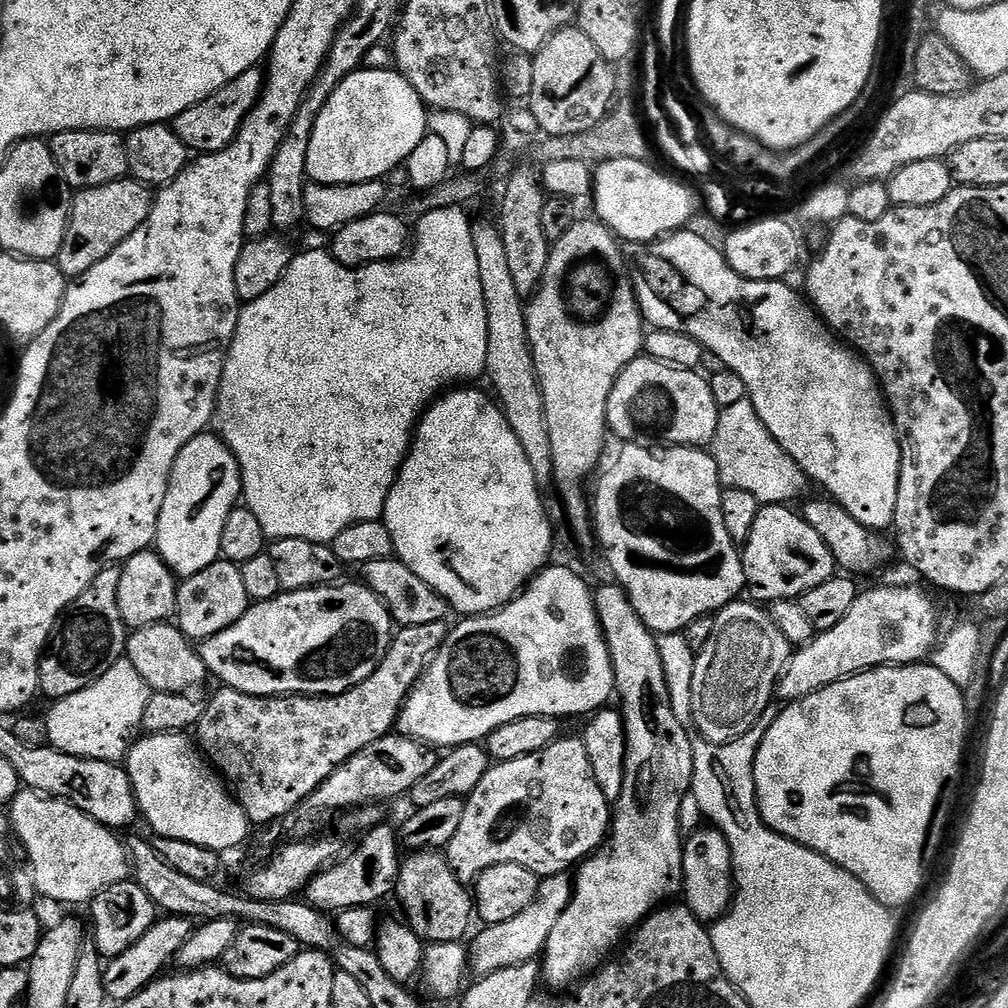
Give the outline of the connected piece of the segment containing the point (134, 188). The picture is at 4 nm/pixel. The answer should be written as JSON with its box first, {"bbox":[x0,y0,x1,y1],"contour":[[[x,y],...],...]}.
{"bbox":[58,178,153,278],"contour":[[[131,178],[110,182],[106,186],[79,189],[72,197],[68,233],[58,257],[64,277],[75,278],[86,274],[90,266],[98,266],[102,258],[111,254],[123,240],[130,238],[130,234],[146,222],[153,199],[149,185]]]}

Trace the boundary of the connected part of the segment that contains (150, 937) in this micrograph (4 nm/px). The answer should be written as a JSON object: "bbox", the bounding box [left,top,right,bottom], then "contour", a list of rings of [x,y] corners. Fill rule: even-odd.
{"bbox":[104,915,194,1002],"contour":[[[165,915],[157,919],[152,928],[146,930],[146,934],[138,938],[134,946],[130,946],[130,950],[111,957],[104,966],[104,985],[109,1001],[123,1002],[138,995],[147,984],[152,983],[167,969],[164,967],[168,963],[171,965],[175,961],[178,950],[182,950],[193,931],[194,924],[189,917]]]}

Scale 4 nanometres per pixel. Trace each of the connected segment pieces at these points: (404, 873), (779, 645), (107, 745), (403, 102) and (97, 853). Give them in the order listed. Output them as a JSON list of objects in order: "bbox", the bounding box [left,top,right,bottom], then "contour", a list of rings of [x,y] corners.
[{"bbox":[394,851,474,944],"contour":[[[443,851],[408,852],[400,862],[394,900],[400,903],[408,927],[428,944],[458,944],[465,939],[464,935],[469,935],[468,927],[474,921],[474,896],[462,882],[458,882]]]},{"bbox":[692,602,794,744],"contour":[[[733,602],[715,613],[714,632],[700,652],[696,653],[692,675],[692,724],[699,735],[711,744],[728,744],[761,723],[768,703],[777,695],[777,684],[794,653],[794,645],[764,612],[759,603]]]},{"bbox":[46,658,152,764],"contour":[[[122,658],[98,682],[86,686],[86,690],[78,690],[78,694],[70,694],[51,705],[52,709],[46,713],[48,744],[60,752],[87,760],[111,764],[127,761],[128,752],[142,729],[142,713],[152,693],[142,674]]]},{"bbox":[306,67,454,192],"contour":[[[368,67],[350,73],[336,87],[334,94],[330,94],[326,106],[322,106],[322,114],[318,114],[314,122],[310,154],[306,154],[309,181],[314,184],[357,184],[367,180],[384,180],[387,172],[394,171],[403,160],[408,160],[408,178],[416,187],[414,189],[421,192],[438,186],[451,175],[450,164],[454,158],[446,139],[436,133],[429,133],[429,109],[399,71],[391,67]]]},{"bbox":[10,790,130,904],"contour":[[[21,790],[12,799],[10,805],[10,828],[24,843],[24,852],[28,855],[28,864],[32,867],[30,883],[37,893],[48,900],[57,900],[60,904],[84,904],[96,899],[102,890],[120,884],[130,876],[130,857],[125,841],[119,840],[117,833],[105,824],[99,824],[90,814],[78,810],[78,806],[58,800],[54,796],[45,796],[31,790]]]}]

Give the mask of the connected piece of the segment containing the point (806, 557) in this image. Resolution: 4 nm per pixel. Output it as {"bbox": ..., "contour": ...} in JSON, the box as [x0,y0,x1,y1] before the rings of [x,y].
{"bbox":[742,504,838,602],"contour":[[[769,504],[761,507],[758,518],[754,518],[754,530],[750,538],[743,541],[742,559],[747,591],[756,602],[795,601],[806,590],[822,586],[838,569],[834,554],[818,538],[818,533],[804,521],[803,515],[791,512],[784,504]]]}

